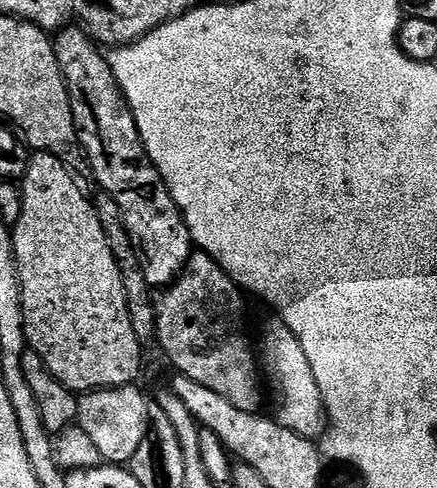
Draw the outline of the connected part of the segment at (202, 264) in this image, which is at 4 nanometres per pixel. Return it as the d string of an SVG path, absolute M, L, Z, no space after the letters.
M201 251L191 252L188 263L182 268L182 273L177 279L175 279L173 285L169 286L166 290L163 290L160 297L155 298L155 305L157 307L157 335L155 337L157 348L162 348L164 352L170 356L168 358L169 364L174 364L173 367L177 372L184 374L188 379L192 379L196 383L204 383L204 387L210 388L212 391L216 391L216 395L224 395L224 399L228 399L228 403L232 403L232 407L240 407L240 411L252 411L253 413L259 412L263 407L262 405L262 385L258 382L258 369L260 373L260 365L256 360L255 346L248 345L246 341L246 333L242 330L242 311L246 307L246 301L244 298L244 291L237 283L233 281L228 274L224 271L224 267L220 267L220 263L216 258L210 257L208 254Z

